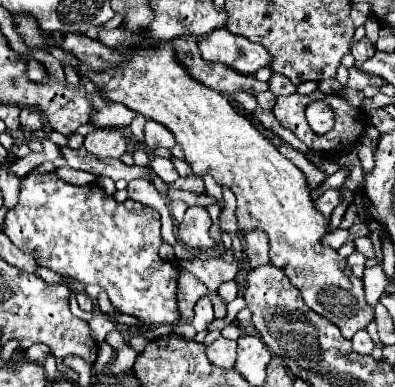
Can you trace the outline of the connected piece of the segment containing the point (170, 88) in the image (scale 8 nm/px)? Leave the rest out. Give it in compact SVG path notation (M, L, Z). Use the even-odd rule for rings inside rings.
M161 42L159 46L153 46L153 48L123 50L123 54L131 56L131 62L123 62L121 68L117 70L95 74L85 64L81 64L81 70L103 90L107 100L125 104L129 110L143 114L163 124L165 128L169 128L177 144L183 148L183 154L185 154L183 160L189 164L193 176L201 178L205 174L211 174L219 186L229 188L235 194L237 198L235 216L237 216L239 232L245 234L249 230L263 230L267 234L271 264L277 268L283 268L285 276L301 292L303 302L313 312L331 320L341 330L343 338L347 340L351 340L357 330L367 328L369 322L373 320L373 308L365 302L363 280L353 276L351 268L347 266L347 260L339 256L337 250L323 248L321 238L329 232L329 220L325 220L323 214L315 208L303 172L293 162L289 162L285 156L281 156L279 150L267 138L263 138L253 128L253 124L231 106L231 102L225 96L193 80L187 74L187 70L177 62L171 42Z

